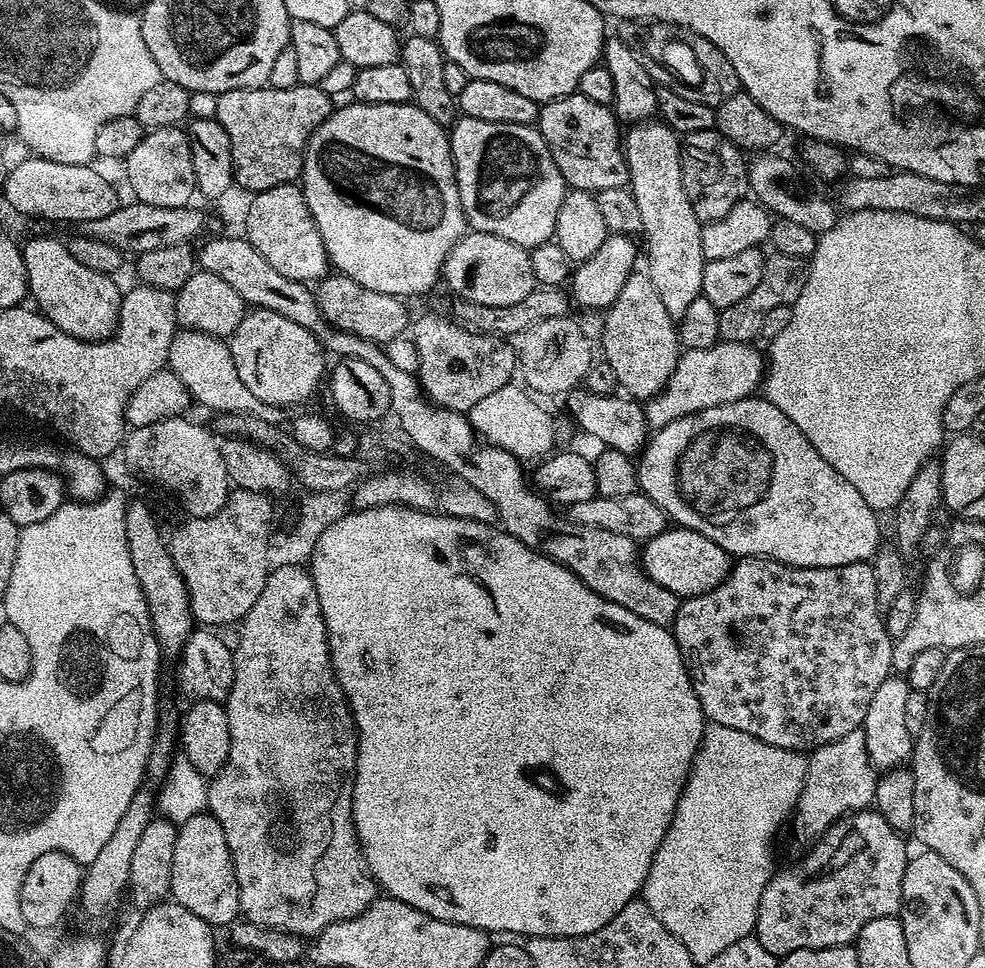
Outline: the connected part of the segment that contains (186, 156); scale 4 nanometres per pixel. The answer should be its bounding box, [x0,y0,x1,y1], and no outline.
[126,127,197,208]

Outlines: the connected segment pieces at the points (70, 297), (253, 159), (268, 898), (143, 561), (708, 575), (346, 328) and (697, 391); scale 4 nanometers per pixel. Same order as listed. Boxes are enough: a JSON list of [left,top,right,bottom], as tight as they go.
[[22,236,122,342],[214,84,334,194],[207,565,378,938],[126,500,194,657],[642,527,733,598],[314,276,410,346],[644,342,765,430]]

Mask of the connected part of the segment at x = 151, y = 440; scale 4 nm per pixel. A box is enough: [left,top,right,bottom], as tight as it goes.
[122,418,230,517]

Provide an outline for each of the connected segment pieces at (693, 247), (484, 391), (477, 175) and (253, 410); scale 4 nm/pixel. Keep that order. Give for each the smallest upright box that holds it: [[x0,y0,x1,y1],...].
[[623,122,706,318],[410,312,518,414],[450,115,566,250],[167,331,286,425]]

